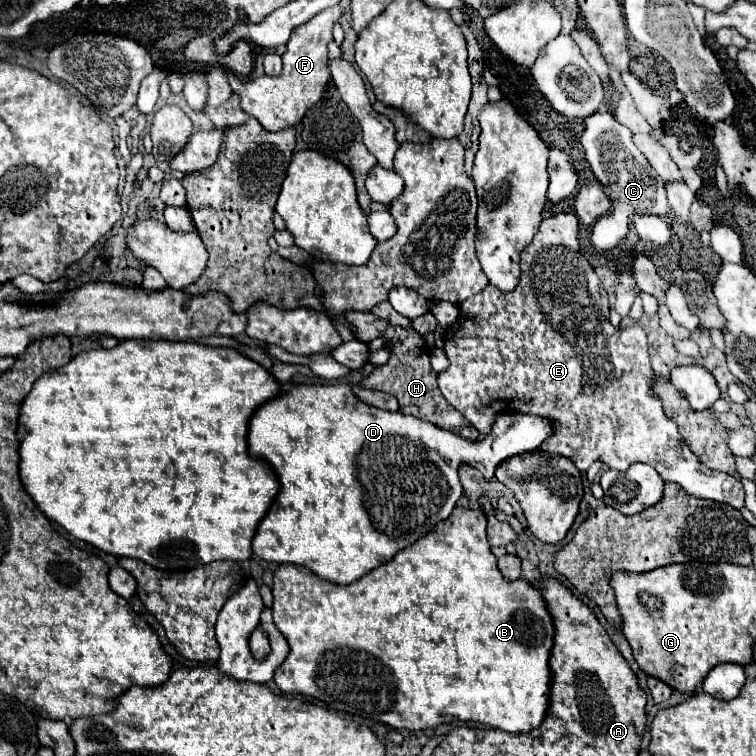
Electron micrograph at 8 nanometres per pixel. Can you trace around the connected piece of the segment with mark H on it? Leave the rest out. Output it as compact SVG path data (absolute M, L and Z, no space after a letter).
M347 313L345 315L347 323L353 327L353 335L361 341L371 341L379 335L389 337L393 341L393 349L391 349L391 357L387 365L377 367L363 383L363 387L367 389L377 389L377 391L385 391L389 395L393 395L399 401L399 411L403 415L413 415L417 419L429 421L437 427L443 429L465 429L465 437L467 439L477 439L477 429L473 425L469 425L469 421L457 413L441 395L441 391L437 389L437 373L431 369L429 365L429 355L425 351L425 341L421 345L421 335L415 329L401 329L395 327L383 319L377 319L373 313Z

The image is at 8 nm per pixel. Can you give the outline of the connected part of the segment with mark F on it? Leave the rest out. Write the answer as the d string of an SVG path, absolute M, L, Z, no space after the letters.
M335 5L317 13L313 19L293 29L291 39L287 41L287 51L283 55L283 71L279 77L271 77L269 81L241 83L237 75L227 71L225 73L227 81L231 83L233 91L241 95L241 109L251 117L255 117L269 131L279 131L297 125L303 119L305 111L321 99L323 89L331 77L327 67L327 55L329 55L327 45L329 41L333 41L333 27L335 23L339 23L343 13L345 11L339 5Z

